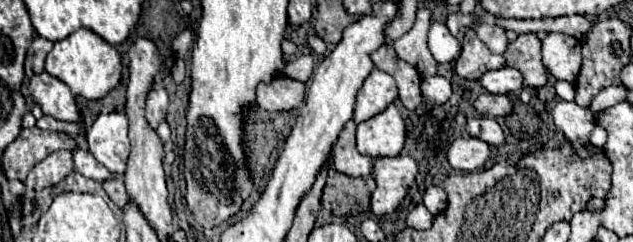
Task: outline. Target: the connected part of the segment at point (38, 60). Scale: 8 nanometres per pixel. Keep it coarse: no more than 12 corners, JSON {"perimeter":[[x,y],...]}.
{"perimeter":[[32,41],[24,62],[26,79],[44,71],[52,43]]}

